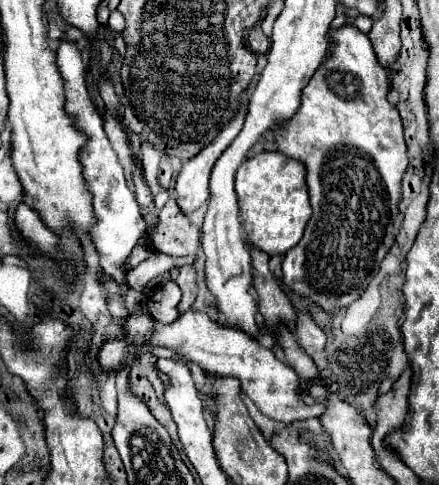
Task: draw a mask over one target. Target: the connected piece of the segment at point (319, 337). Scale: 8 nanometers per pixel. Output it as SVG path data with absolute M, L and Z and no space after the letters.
M307 314L297 316L297 326L295 326L295 336L299 346L311 356L311 360L317 364L319 370L327 368L327 358L325 358L325 334L323 330L311 320Z

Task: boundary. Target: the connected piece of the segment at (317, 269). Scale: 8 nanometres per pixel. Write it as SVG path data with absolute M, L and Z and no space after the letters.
M347 24L335 30L331 38L335 40L331 58L317 68L303 88L299 112L277 130L275 138L285 156L307 166L307 188L313 208L303 238L283 258L283 282L297 296L311 300L329 314L337 314L367 290L395 242L401 178L409 166L409 154L403 140L401 116L387 100L387 70L377 62L367 34Z

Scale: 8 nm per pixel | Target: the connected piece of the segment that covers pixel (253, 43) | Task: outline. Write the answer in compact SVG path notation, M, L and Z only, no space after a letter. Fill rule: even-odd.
M257 22L253 28L251 28L251 32L249 32L249 46L251 46L251 50L253 52L259 52L259 54L263 54L263 52L267 52L270 48L270 38L267 37L261 29L261 22Z

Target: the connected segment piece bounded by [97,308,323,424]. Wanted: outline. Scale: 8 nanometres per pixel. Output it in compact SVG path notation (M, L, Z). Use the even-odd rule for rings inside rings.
M189 308L171 324L154 322L150 314L129 314L129 318L123 324L123 334L117 334L101 344L97 362L99 362L99 368L105 374L109 374L127 364L129 352L133 352L135 356L141 356L143 352L153 354L155 348L171 348L173 352L183 356L187 362L201 366L207 374L215 378L241 380L243 392L257 404L257 408L265 416L271 416L279 422L293 424L293 422L323 414L321 404L307 406L299 398L299 392L297 392L299 380L297 380L295 370L283 360L279 360L271 348L265 348L259 340L247 336L241 330L227 328L209 320L209 316L197 308Z

